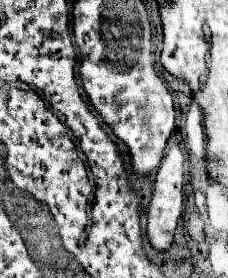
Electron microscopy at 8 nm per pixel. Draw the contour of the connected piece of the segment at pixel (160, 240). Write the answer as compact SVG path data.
M172 145L160 163L160 169L154 181L154 195L148 205L148 231L146 231L148 241L160 251L172 245L178 221L184 213L184 173L186 173L186 151L180 145Z

